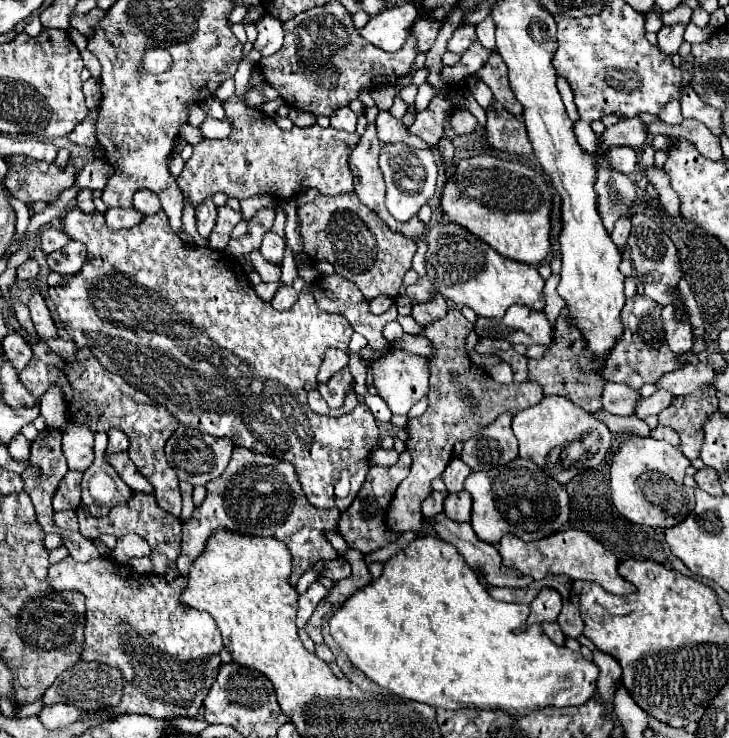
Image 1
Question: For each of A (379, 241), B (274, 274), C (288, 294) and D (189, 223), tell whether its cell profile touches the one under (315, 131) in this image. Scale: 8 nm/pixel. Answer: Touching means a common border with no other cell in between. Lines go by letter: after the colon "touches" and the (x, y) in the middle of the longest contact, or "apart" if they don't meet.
A: touches (335, 195)
B: apart
C: apart
D: touches (190, 199)

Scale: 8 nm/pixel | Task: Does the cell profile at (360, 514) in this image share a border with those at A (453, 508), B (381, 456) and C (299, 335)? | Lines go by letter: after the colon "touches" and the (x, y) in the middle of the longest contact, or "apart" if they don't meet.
A: apart
B: touches (387, 465)
C: touches (358, 491)

